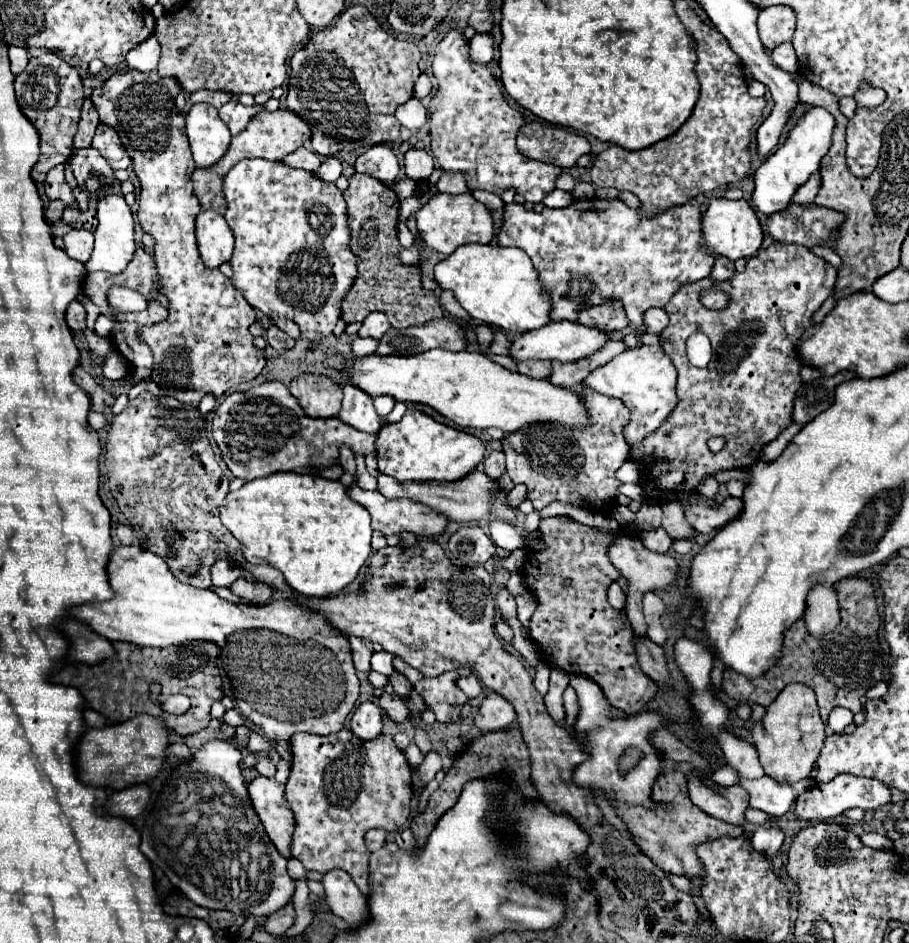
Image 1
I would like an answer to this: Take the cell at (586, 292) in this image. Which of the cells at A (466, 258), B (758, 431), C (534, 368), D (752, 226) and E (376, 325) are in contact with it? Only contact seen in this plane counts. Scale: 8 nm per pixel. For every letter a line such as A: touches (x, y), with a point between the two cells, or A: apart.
A: touches (536, 273)
B: touches (684, 286)
C: apart
D: touches (702, 238)
E: apart

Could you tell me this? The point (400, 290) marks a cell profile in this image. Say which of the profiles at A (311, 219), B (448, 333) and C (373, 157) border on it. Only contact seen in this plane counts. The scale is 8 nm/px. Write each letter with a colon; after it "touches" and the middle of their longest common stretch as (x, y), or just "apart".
A: touches (351, 250)
B: touches (418, 325)
C: touches (372, 176)

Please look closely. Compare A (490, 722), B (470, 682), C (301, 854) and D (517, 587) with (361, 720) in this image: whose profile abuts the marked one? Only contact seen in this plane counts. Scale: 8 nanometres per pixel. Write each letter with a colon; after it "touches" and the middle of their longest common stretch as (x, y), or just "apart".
A: apart
B: apart
C: touches (363, 739)
D: apart

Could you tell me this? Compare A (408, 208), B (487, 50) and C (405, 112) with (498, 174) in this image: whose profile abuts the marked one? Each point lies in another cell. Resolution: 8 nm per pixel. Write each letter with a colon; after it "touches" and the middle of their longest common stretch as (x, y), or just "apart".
A: apart
B: touches (468, 57)
C: touches (428, 114)

